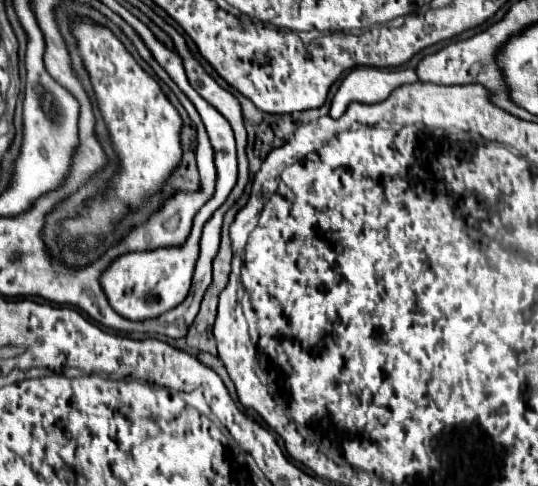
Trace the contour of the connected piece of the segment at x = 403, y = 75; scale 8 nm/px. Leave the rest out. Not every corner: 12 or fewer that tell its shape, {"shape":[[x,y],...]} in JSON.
{"shape":[[355,68],[339,86],[331,118],[351,102],[375,104],[413,84],[415,70]]}

